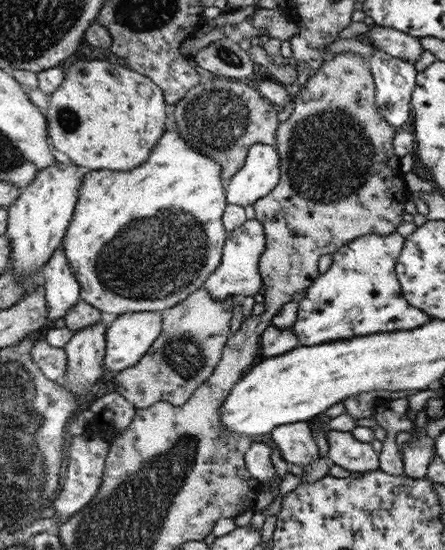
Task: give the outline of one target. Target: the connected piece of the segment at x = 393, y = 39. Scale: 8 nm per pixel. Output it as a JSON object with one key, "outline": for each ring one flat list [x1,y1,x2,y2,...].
{"outline":[[373,24,365,36,371,40,375,48,389,53,393,58,417,63,425,49,418,37,401,32,396,28,387,28]]}

